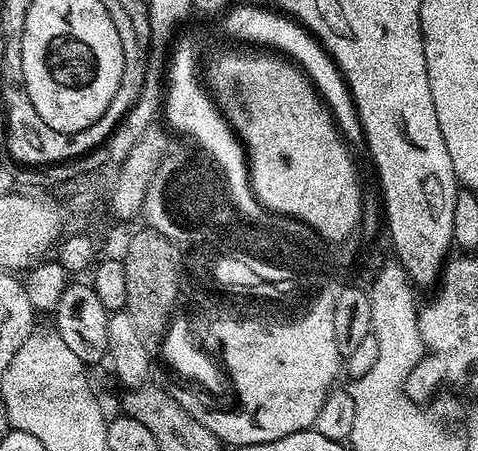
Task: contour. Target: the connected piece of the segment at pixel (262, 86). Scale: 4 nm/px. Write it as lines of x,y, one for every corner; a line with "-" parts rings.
213,55
211,59
212,61
209,62
208,69
206,69
206,75
212,80
212,88
216,88
216,93
220,96
220,104
224,104
224,112
227,113
227,117
239,129
244,141
247,141
247,145
250,146
255,193
259,193
268,207
278,214
297,218
298,221
307,224
314,230
322,230
322,234
326,234
326,238
331,240
347,241
357,231
361,223
363,204
356,200
356,185
352,184
352,169
348,168
347,153
341,131
334,126
330,109
320,101
319,91
308,92
308,84
304,84
304,80
300,80
300,76
296,76
296,72
292,72
292,68
284,68
284,64
272,64
272,58
252,60
252,56

